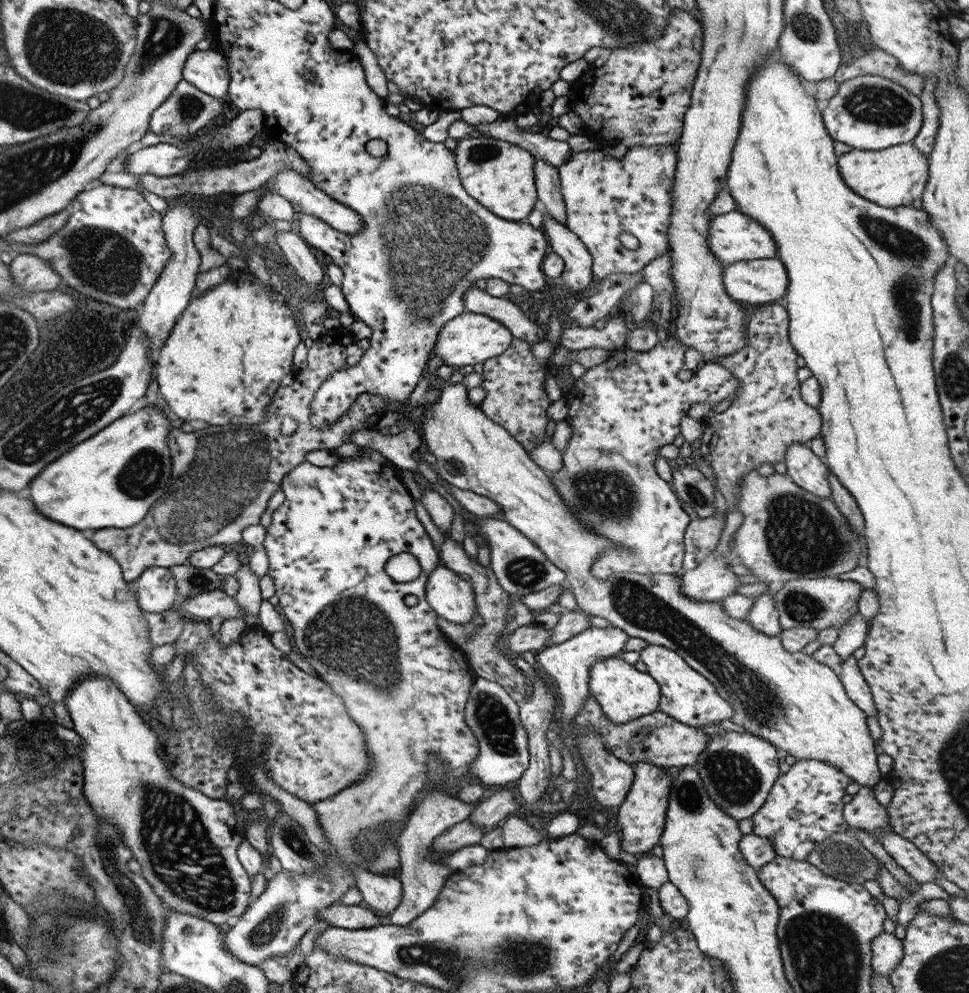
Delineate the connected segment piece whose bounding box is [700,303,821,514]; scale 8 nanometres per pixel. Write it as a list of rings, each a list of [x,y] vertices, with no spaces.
[[[776,303],[757,307],[748,315],[744,334],[746,334],[744,347],[734,353],[710,360],[726,368],[732,376],[737,378],[739,388],[736,388],[730,396],[732,401],[725,410],[706,419],[705,429],[702,431],[703,441],[700,446],[701,461],[713,468],[716,487],[727,504],[726,514],[736,508],[738,482],[747,471],[759,468],[763,462],[770,462],[772,465],[776,462],[784,462],[784,452],[789,445],[794,442],[808,444],[811,438],[819,435],[821,426],[818,410],[805,404],[800,397],[800,383],[795,377],[795,371],[798,368],[795,365],[795,358],[798,354],[788,341],[786,309]]]

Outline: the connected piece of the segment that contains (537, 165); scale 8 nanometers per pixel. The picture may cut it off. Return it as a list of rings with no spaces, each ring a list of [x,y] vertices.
[[[535,157],[533,173],[538,206],[566,226],[566,210],[560,193],[558,170],[541,160],[541,157]]]

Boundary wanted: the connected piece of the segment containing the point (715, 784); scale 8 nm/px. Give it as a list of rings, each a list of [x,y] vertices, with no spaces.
[[[724,731],[708,736],[707,744],[704,746],[702,753],[697,755],[697,760],[692,764],[692,767],[700,776],[703,788],[713,804],[739,822],[744,818],[750,818],[765,802],[771,785],[780,775],[777,765],[777,748],[771,743],[753,735]]]

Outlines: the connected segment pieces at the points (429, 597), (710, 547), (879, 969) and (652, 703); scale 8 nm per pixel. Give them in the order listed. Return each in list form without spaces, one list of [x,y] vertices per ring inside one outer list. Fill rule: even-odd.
[[[437,565],[427,575],[427,582],[425,584],[424,596],[427,605],[436,616],[441,616],[449,622],[455,624],[465,624],[471,622],[472,615],[477,614],[476,596],[470,586],[469,582],[465,582],[458,578],[458,574],[449,570],[443,565]]]
[[[713,516],[707,518],[695,518],[689,521],[683,535],[684,555],[680,570],[687,572],[695,568],[713,551],[719,542],[719,536],[724,527],[725,518]]]
[[[880,932],[870,942],[872,972],[877,976],[888,975],[899,964],[903,956],[901,939],[897,939],[893,933]]]
[[[618,656],[597,661],[589,669],[588,689],[600,706],[601,712],[613,724],[627,724],[658,710],[659,687],[647,672],[636,670]]]

